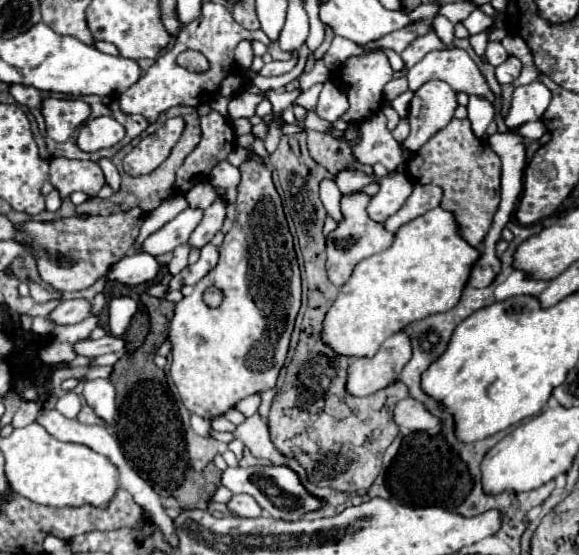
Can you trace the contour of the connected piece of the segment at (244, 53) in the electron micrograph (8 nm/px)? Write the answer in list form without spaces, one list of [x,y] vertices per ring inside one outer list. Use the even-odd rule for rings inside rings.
[[[241,40],[235,48],[235,62],[241,66],[241,68],[249,68],[251,66],[251,60],[253,60],[253,48],[251,48],[251,42],[249,40]]]

